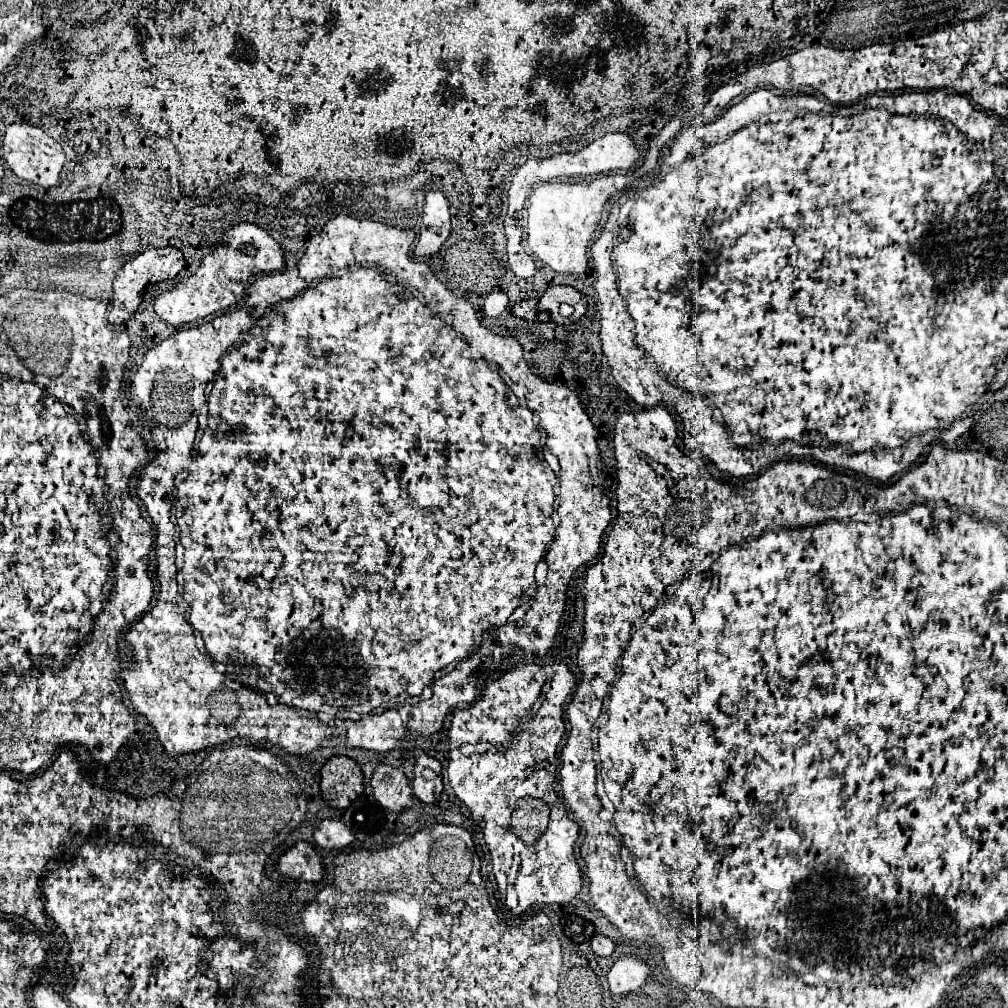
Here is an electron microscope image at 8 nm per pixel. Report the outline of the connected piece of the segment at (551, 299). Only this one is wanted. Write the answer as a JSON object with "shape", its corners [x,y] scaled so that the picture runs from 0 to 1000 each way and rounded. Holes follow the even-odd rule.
{"shape":[[[545,285],[537,297],[535,297],[535,307],[537,309],[545,309],[547,311],[547,316],[555,322],[559,320],[568,320],[572,316],[576,316],[582,309],[582,297],[578,291],[574,291],[570,285]],[[557,301],[564,301],[570,309],[566,314],[557,314],[555,313],[555,303]]]}

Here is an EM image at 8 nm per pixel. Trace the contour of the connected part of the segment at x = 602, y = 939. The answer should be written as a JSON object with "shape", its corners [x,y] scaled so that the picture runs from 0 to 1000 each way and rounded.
{"shape":[[[588,928],[586,939],[588,939],[588,943],[590,943],[592,947],[596,947],[596,949],[604,949],[604,947],[608,945],[608,934],[602,932],[600,928]]]}

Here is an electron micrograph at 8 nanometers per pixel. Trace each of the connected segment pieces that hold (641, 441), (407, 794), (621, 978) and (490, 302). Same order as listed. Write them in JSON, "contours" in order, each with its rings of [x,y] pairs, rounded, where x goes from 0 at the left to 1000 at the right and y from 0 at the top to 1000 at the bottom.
{"contours":[[[[658,402],[636,410],[618,410],[610,420],[608,438],[610,445],[648,445],[648,457],[682,457],[670,439],[670,418]]],[[[378,759],[368,771],[368,785],[376,799],[390,807],[398,807],[408,797],[408,779],[402,767],[388,759]]],[[[630,947],[616,949],[608,955],[608,959],[604,961],[604,967],[602,967],[606,985],[616,987],[616,985],[626,985],[626,983],[636,981],[642,967],[644,967],[644,959],[634,949],[630,949]]],[[[485,291],[479,303],[479,309],[485,314],[495,314],[503,307],[503,293],[501,291]]]]}

